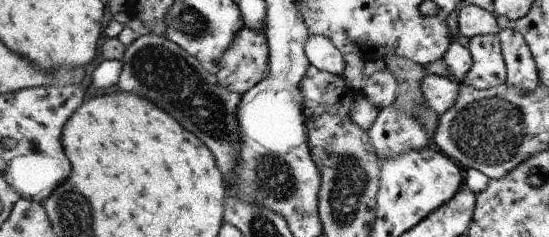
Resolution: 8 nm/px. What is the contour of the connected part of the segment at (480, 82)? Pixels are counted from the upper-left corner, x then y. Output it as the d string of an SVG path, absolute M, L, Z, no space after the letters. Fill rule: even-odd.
M497 35L474 36L469 39L468 49L473 62L462 79L466 85L484 90L507 81L507 67Z

